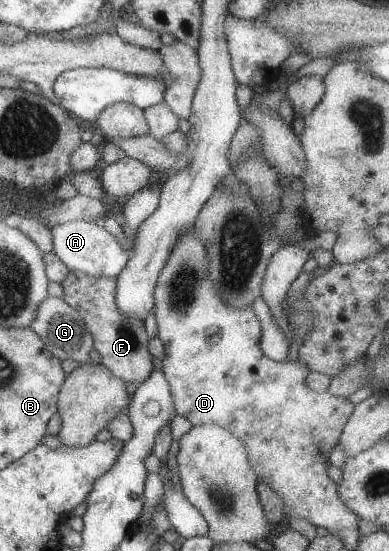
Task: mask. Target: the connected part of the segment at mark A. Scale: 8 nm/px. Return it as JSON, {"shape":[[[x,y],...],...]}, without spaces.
{"shape":[[[73,220],[50,228],[52,252],[68,267],[96,278],[110,278],[124,268],[130,251],[123,250],[100,222]]]}

